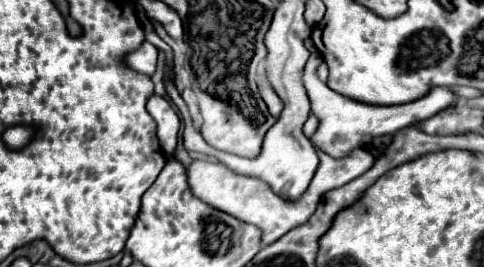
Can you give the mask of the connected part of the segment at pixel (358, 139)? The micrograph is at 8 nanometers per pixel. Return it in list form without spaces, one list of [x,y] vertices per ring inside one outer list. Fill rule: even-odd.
[[[312,53],[306,67],[304,67],[304,87],[306,87],[310,103],[312,103],[312,113],[320,119],[320,127],[312,135],[312,143],[316,147],[320,147],[322,151],[326,151],[328,155],[334,155],[334,157],[348,155],[352,149],[364,147],[364,145],[372,143],[376,137],[392,135],[394,131],[398,131],[402,127],[424,121],[428,117],[440,113],[442,109],[450,107],[456,101],[456,97],[450,93],[448,87],[434,87],[422,99],[410,101],[410,103],[404,103],[404,105],[368,105],[368,103],[360,103],[360,101],[344,97],[344,95],[332,91],[328,85],[324,85],[316,77],[316,67],[320,63],[322,63],[320,53]]]

